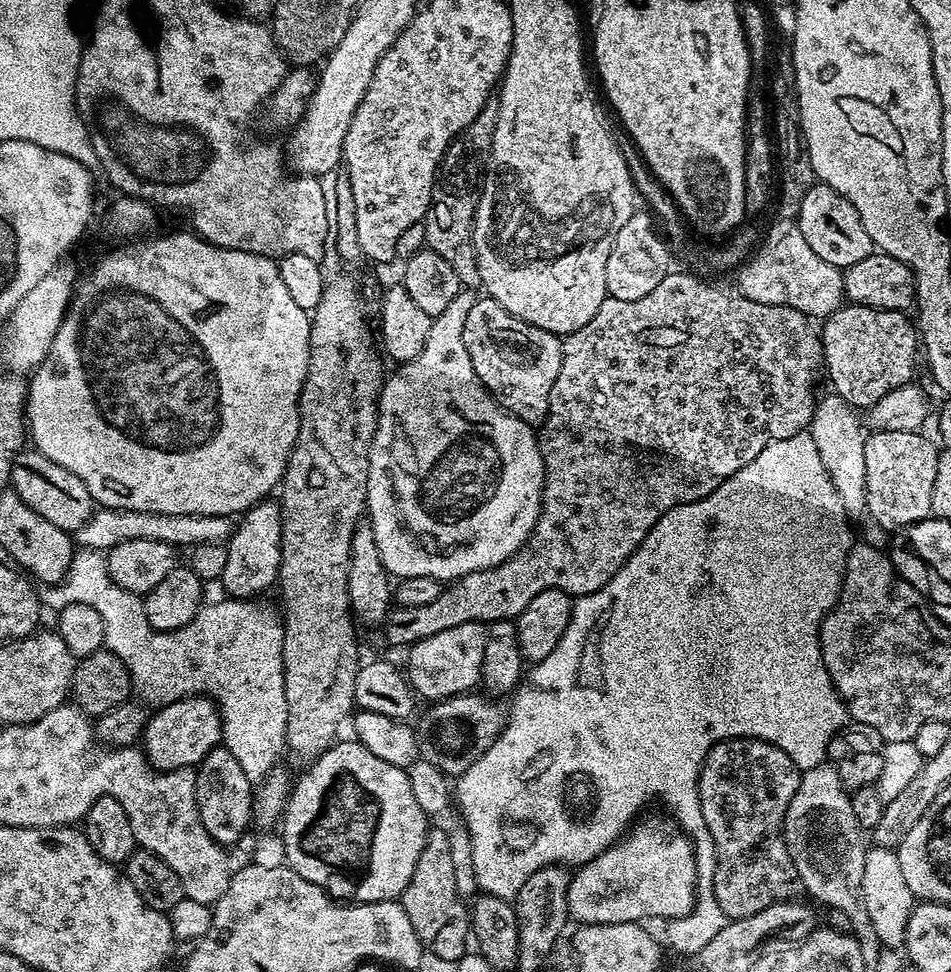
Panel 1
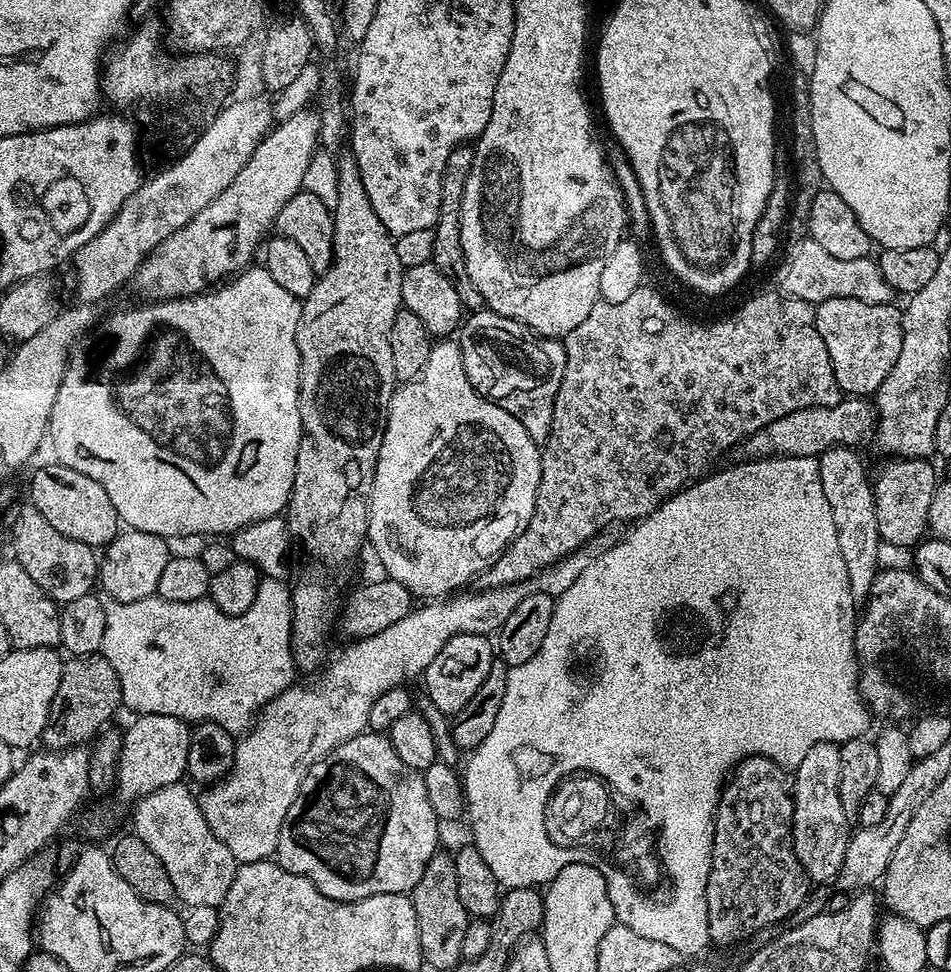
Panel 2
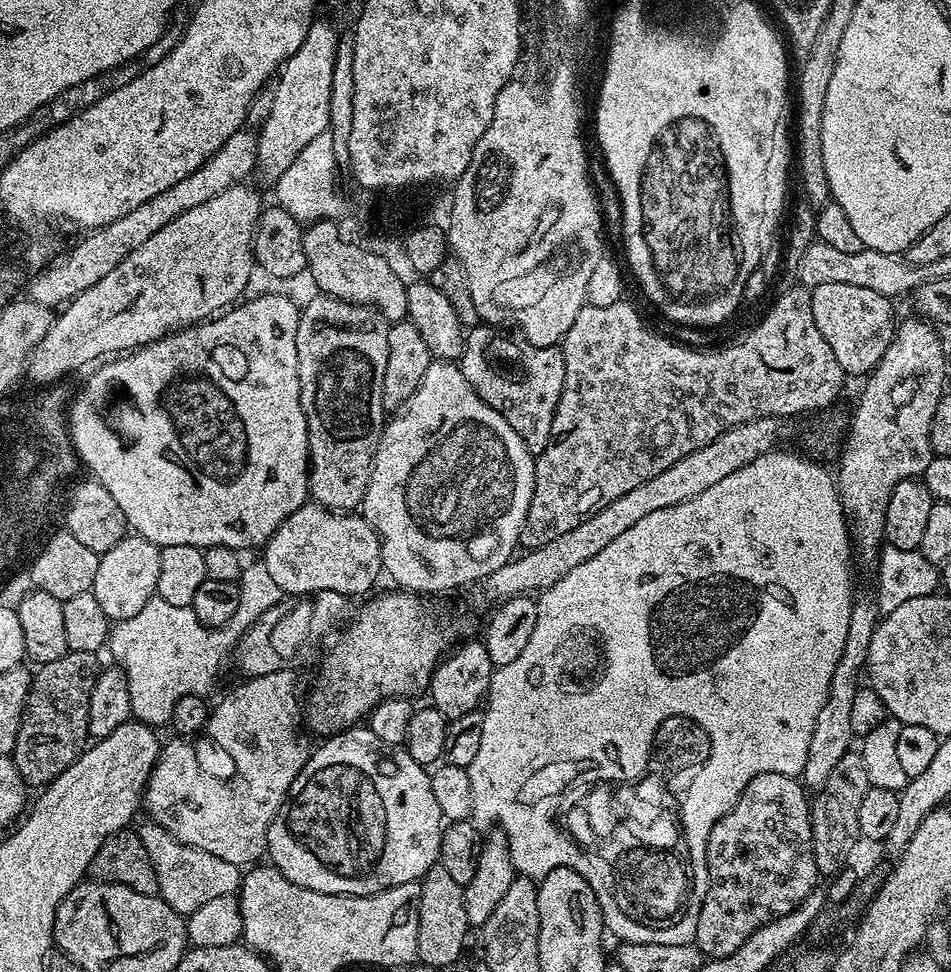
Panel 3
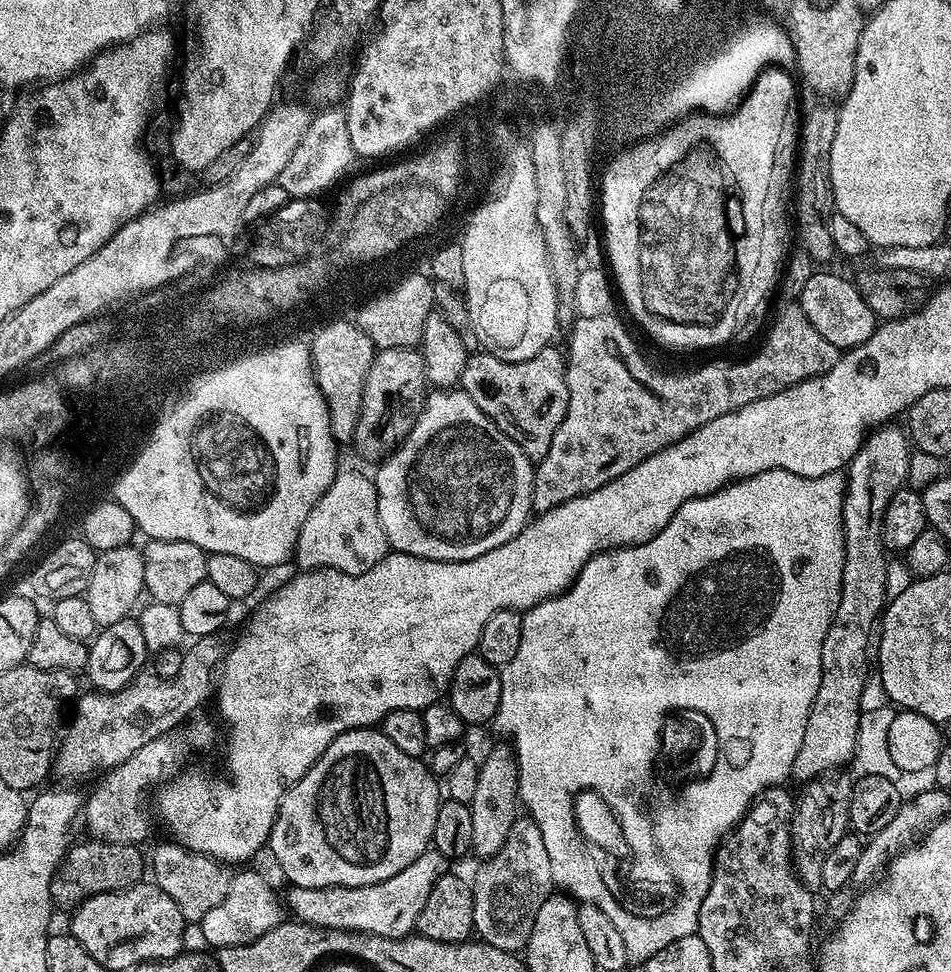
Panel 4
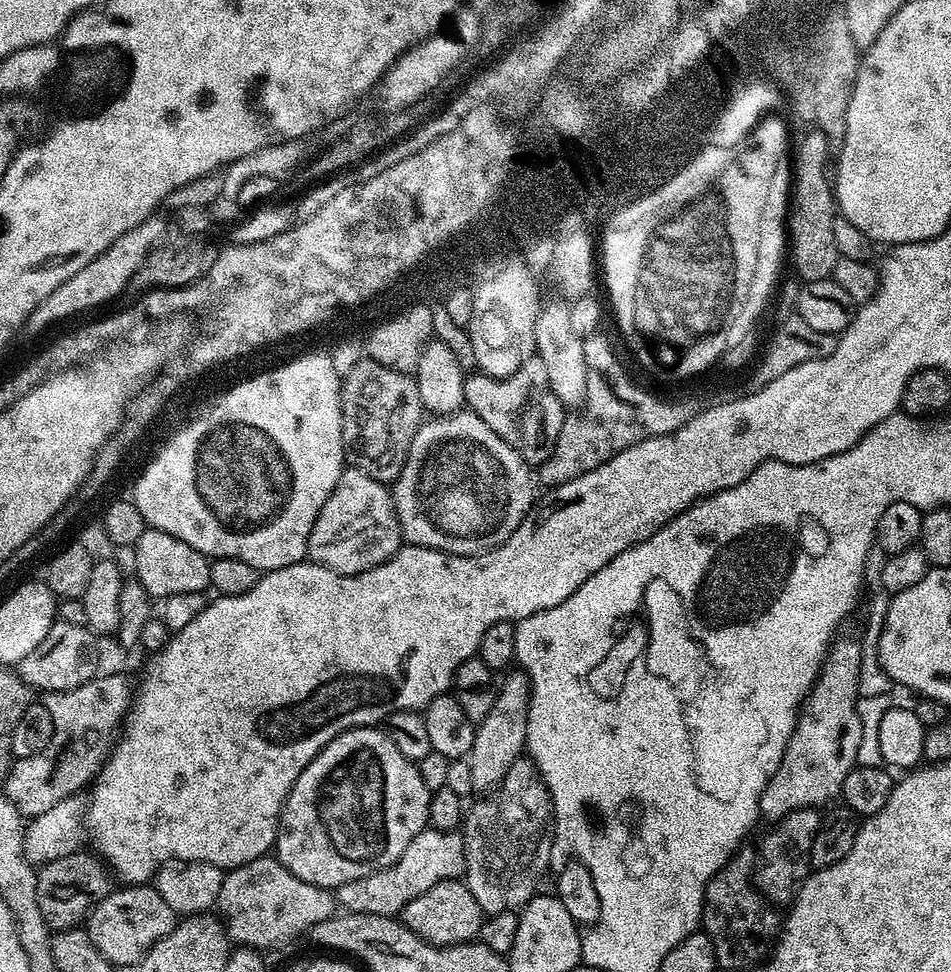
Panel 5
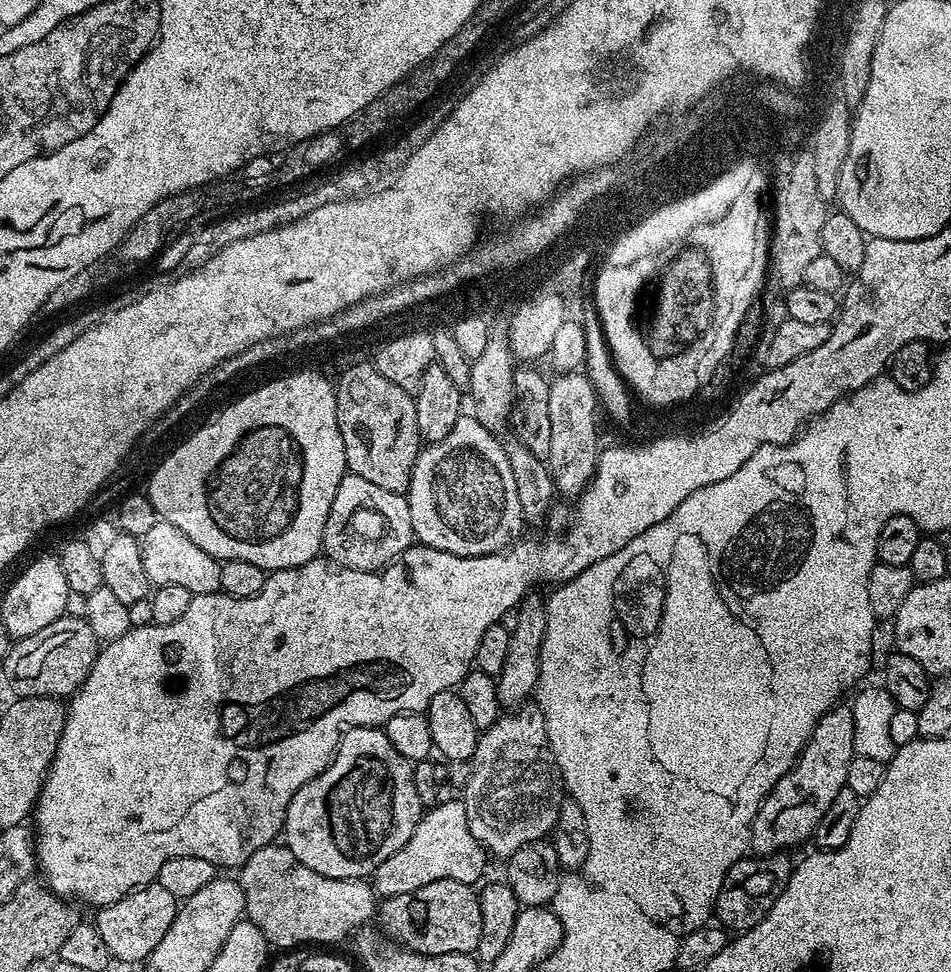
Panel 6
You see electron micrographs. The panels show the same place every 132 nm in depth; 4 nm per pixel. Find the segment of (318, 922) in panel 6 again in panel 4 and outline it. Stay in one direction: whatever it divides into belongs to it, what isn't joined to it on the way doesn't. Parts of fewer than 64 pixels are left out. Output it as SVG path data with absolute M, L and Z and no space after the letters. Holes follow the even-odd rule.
M240 872L231 877L228 881L228 889L226 890L226 898L222 898L222 902L218 902L218 906L214 906L214 910L210 910L210 914L206 914L204 920L199 921L198 928L204 935L204 940L208 944L213 944L213 949L229 948L230 946L242 946L254 942L258 938L262 938L262 934L266 934L270 930L274 930L282 922L280 916L280 904L282 908L282 900L276 897L276 892L272 889L272 884L260 872Z

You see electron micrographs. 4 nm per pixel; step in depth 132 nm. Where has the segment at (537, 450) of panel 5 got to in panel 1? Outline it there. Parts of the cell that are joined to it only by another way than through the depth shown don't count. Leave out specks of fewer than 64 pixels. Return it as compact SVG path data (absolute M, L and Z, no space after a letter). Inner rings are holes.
M491 298L483 299L474 301L462 317L464 341L470 362L474 362L474 374L478 374L505 412L512 413L522 422L539 426L548 413L554 378L558 378L558 370L562 370L564 345L561 337L511 316Z

